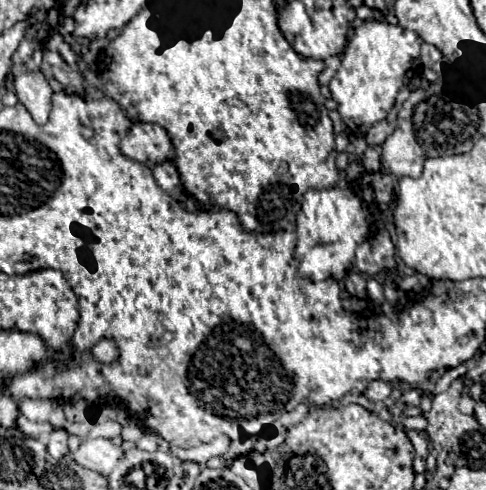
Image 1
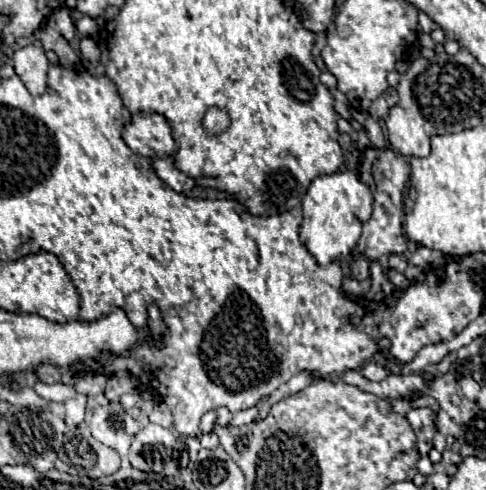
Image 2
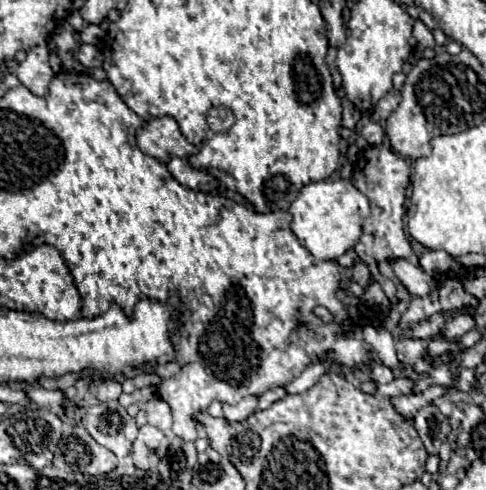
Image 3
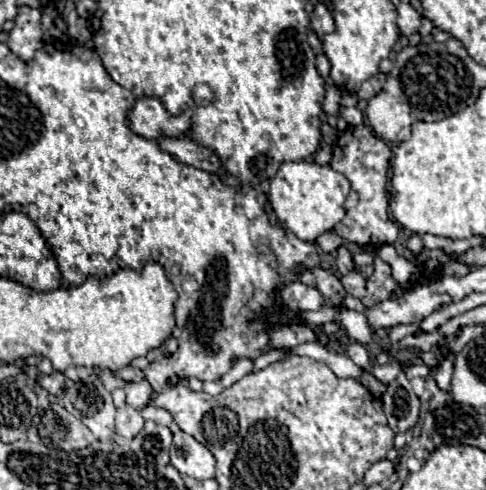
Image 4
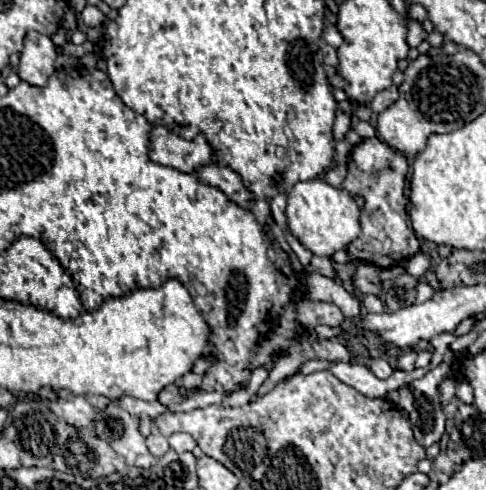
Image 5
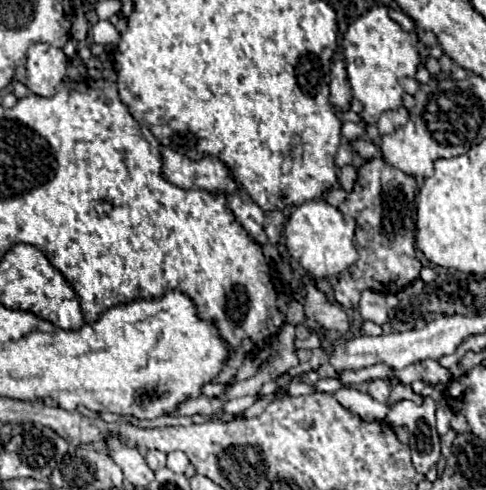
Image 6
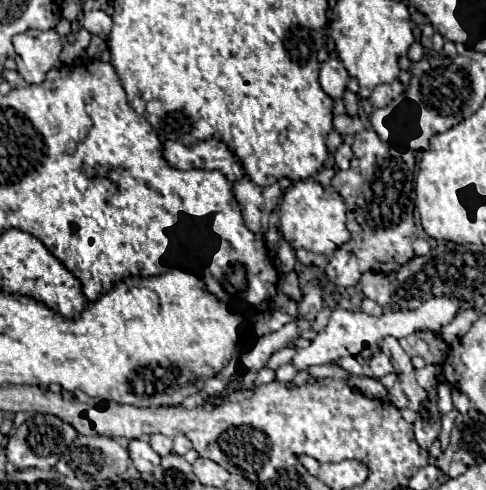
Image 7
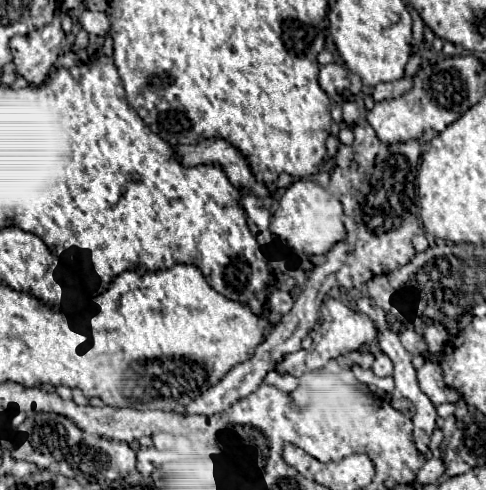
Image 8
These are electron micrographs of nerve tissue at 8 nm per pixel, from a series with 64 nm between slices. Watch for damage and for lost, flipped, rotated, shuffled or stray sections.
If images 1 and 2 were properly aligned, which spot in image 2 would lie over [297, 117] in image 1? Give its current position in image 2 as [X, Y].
[292, 94]

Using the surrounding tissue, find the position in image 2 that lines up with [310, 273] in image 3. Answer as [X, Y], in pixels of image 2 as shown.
[313, 274]

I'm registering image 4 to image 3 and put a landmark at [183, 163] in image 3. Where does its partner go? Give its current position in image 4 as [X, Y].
[167, 137]

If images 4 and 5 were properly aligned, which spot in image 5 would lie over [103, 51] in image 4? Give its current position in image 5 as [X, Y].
[114, 77]

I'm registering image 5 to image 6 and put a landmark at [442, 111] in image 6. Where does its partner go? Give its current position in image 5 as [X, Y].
[435, 86]

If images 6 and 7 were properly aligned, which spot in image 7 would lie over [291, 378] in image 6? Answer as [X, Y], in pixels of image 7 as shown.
[292, 358]

